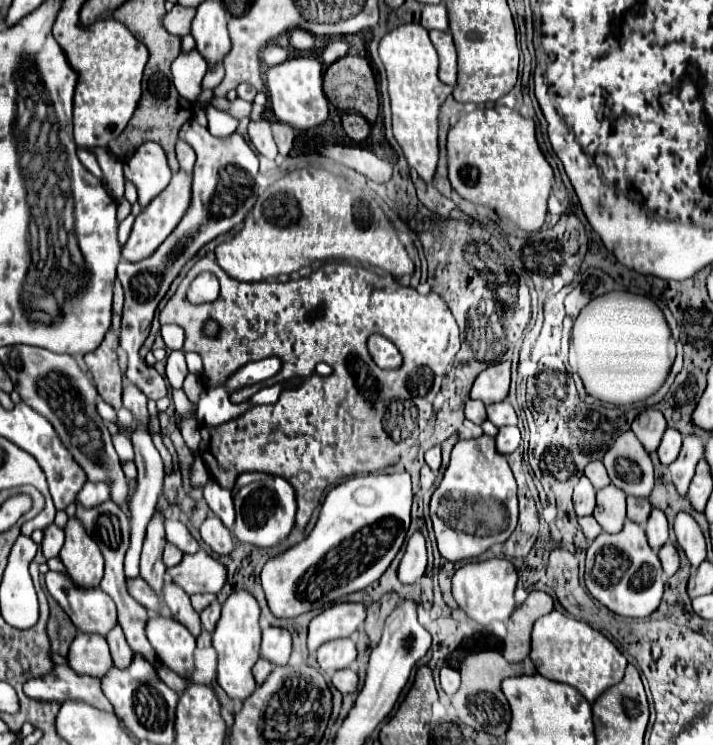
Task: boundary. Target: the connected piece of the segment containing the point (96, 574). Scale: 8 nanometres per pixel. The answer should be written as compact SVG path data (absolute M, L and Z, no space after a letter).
M69 519L65 527L65 545L61 549L61 559L67 575L79 589L97 589L103 579L103 555L95 541L87 537L83 525Z

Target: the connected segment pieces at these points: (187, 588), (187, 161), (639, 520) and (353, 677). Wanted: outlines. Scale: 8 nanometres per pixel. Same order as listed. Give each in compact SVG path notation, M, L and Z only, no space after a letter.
M205 551L183 555L181 563L167 569L167 579L181 587L187 595L219 593L225 585L225 567Z
M179 141L179 143L177 143L177 161L179 161L179 167L181 167L181 169L187 169L189 173L193 171L195 151L193 151L191 145L187 145L185 141Z
M627 497L627 519L635 521L639 527L645 527L651 513L651 503L641 497Z
M341 669L341 671L337 671L337 673L333 675L331 685L333 685L337 691L341 691L343 695L353 693L353 691L357 691L357 673L351 671L351 669Z

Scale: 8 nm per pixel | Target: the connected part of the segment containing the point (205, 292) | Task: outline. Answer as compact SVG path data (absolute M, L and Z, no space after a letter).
M201 273L189 285L187 301L193 303L193 305L201 305L201 303L215 301L217 295L219 295L219 281L217 281L217 277L213 273Z

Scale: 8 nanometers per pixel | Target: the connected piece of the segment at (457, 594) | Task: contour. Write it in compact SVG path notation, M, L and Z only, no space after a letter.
M487 559L479 563L467 563L459 567L453 575L453 597L471 619L483 625L489 623L491 619L507 621L515 609L513 593L515 593L517 579L519 579L519 573L515 565L507 559Z

